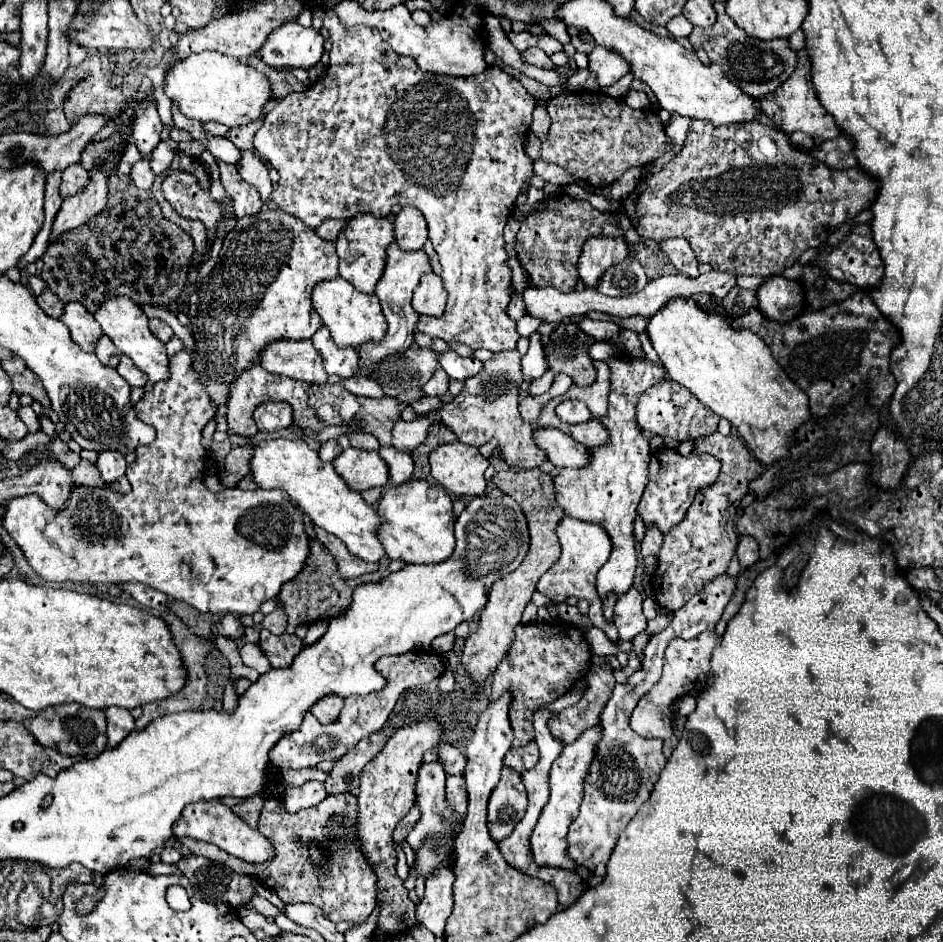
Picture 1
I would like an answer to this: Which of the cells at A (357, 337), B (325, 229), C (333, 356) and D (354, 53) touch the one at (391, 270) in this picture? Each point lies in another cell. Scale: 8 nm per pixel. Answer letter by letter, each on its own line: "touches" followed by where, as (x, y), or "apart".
A: touches (383, 317)
B: apart
C: touches (357, 362)
D: touches (417, 322)

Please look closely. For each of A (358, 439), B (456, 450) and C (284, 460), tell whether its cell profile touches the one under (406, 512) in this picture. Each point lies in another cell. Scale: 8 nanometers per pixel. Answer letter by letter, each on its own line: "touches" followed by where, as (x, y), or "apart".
A: apart
B: touches (443, 487)
C: touches (376, 528)

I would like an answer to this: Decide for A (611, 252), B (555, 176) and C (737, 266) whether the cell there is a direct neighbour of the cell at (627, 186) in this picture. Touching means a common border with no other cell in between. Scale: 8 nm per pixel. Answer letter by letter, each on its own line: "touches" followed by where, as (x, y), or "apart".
A: apart
B: apart
C: touches (633, 189)

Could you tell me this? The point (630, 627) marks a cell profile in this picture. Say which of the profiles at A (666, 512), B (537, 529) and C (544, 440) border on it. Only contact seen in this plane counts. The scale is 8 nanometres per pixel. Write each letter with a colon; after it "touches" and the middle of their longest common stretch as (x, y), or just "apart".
A: apart
B: apart
C: apart

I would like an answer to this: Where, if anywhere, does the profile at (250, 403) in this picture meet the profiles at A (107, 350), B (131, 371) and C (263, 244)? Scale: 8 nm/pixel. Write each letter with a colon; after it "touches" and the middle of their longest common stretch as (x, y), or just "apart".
A: apart
B: apart
C: touches (237, 378)

